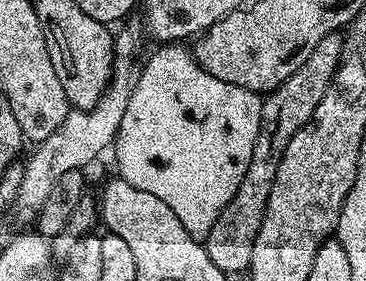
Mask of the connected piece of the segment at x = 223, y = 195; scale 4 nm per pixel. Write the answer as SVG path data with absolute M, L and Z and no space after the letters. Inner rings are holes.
M180 43L161 44L158 48L160 50L145 65L142 65L138 83L130 95L130 103L126 103L126 115L122 115L120 130L116 133L114 150L116 149L116 165L120 168L119 176L126 183L138 187L138 191L150 191L150 195L158 195L158 199L162 199L162 203L166 203L166 207L170 207L170 211L174 211L174 215L178 215L178 223L182 223L182 227L186 227L189 235L203 239L207 237L210 227L214 227L218 215L222 215L226 203L230 203L230 199L234 199L234 191L238 191L238 183L242 183L242 175L246 175L246 167L250 167L250 155L254 155L254 143L258 139L260 130L262 97L259 93L252 93L242 87L232 86L230 83L208 74L197 63L193 54L188 49L184 50L183 47L185 46Z

